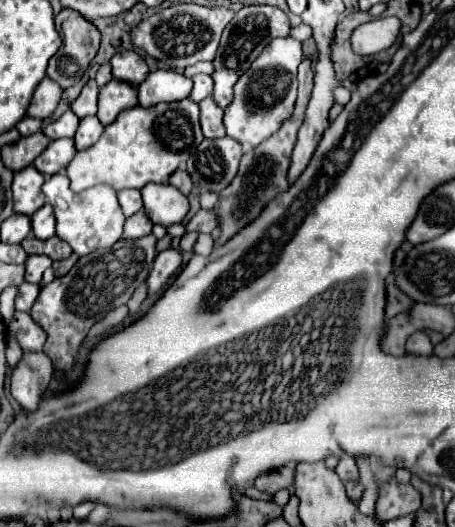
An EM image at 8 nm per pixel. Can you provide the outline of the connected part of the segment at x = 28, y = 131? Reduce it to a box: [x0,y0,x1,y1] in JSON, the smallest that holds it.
[16,117,42,135]

